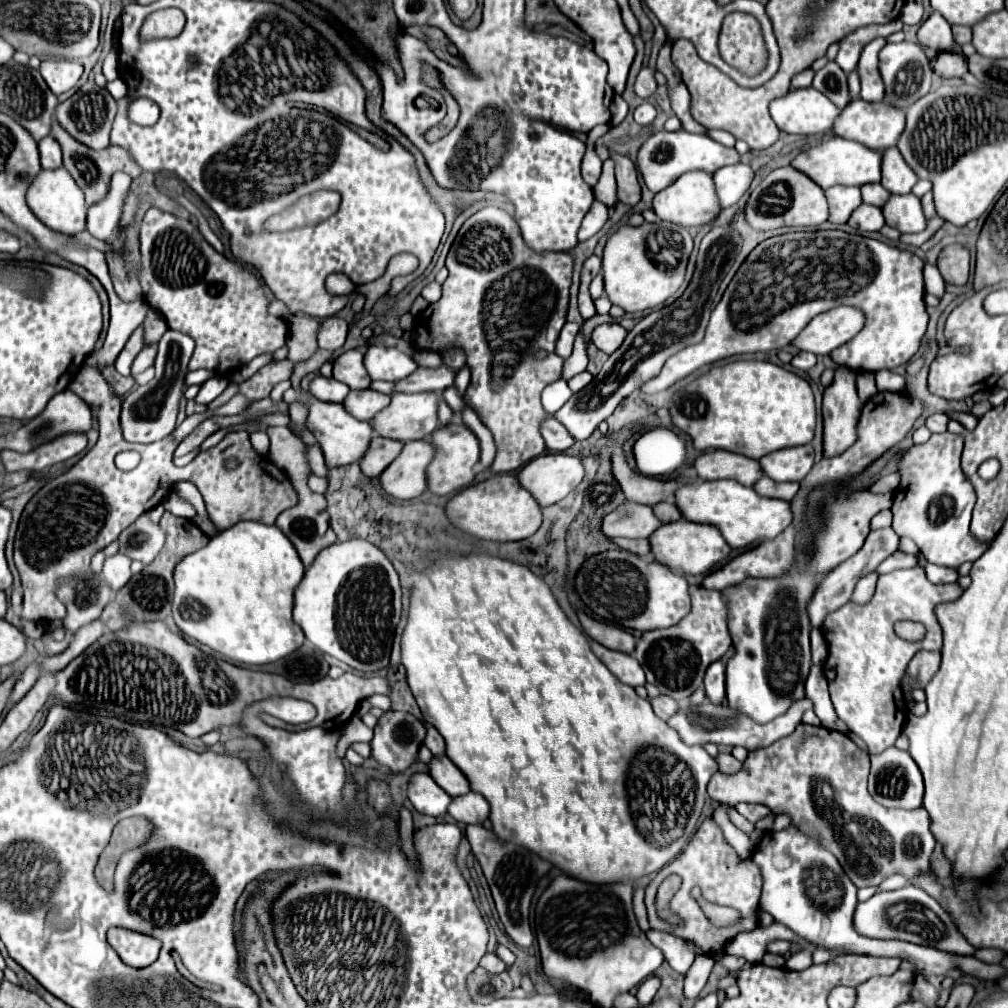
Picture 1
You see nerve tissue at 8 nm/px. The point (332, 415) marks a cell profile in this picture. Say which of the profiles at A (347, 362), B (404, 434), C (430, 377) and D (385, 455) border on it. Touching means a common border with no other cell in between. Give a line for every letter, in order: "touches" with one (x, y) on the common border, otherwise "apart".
A: apart
B: touches (372, 428)
C: apart
D: touches (366, 449)

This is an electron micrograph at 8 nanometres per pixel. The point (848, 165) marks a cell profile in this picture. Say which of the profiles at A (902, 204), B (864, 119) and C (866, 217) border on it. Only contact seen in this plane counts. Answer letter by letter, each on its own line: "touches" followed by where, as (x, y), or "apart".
A: apart
B: touches (856, 142)
C: apart

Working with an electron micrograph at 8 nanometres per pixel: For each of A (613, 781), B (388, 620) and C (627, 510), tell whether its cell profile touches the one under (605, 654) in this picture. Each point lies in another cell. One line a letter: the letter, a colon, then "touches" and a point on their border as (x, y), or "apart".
A: touches (607, 667)
B: apart
C: apart

